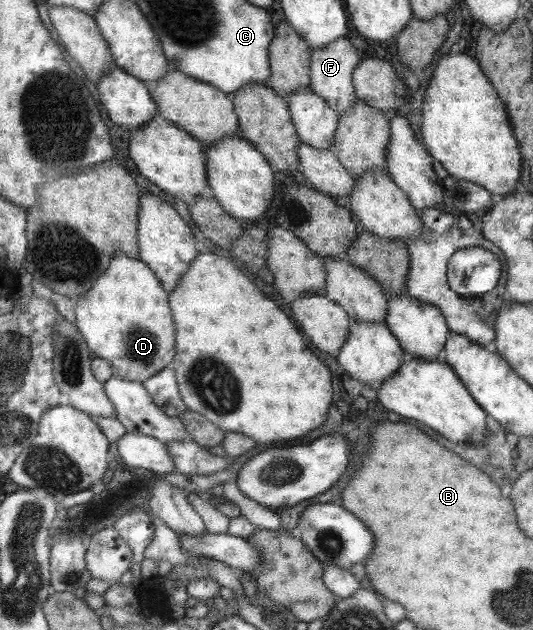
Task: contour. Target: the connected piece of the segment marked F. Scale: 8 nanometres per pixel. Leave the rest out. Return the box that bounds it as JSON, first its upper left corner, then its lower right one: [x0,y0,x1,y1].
[309,37,358,114]

